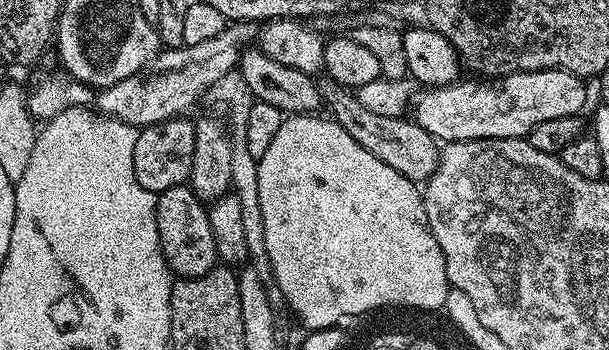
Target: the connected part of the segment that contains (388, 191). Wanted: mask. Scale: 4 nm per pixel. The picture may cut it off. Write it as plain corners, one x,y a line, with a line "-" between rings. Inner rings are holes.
290,115
282,122
282,126
273,136
272,143
264,157
258,159
260,175
260,215
264,215
264,243
268,247
268,259
274,272
274,284
280,287
282,300
307,325
307,330
327,329
327,320
338,317
338,313
354,313
354,309
366,309
366,305
378,305
378,301
414,301
414,305
424,305
430,311
438,311
445,306
446,296
452,288
446,277
444,255
440,251
440,243
436,243
436,235
428,227
428,215
422,202
423,190
415,182
405,178
387,163
376,159
375,155
366,151
356,143
348,131
333,119
318,117
322,115

